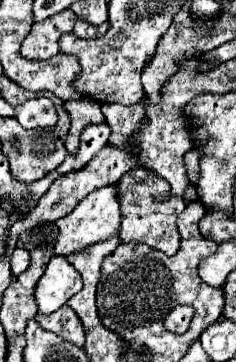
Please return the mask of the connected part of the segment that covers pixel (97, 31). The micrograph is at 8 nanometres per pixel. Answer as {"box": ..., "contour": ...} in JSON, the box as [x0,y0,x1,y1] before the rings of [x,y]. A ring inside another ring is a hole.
{"box":[74,21,108,39],"contour":[[[76,21],[76,27],[74,27],[74,35],[80,37],[80,39],[96,39],[96,37],[102,37],[106,31],[108,31],[108,21],[102,23],[102,25],[90,25],[86,21]]]}

